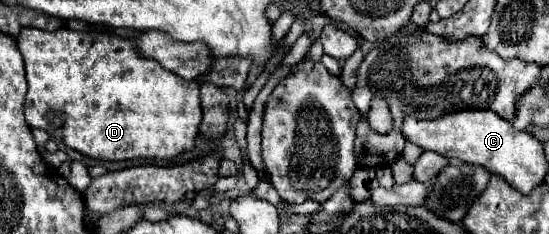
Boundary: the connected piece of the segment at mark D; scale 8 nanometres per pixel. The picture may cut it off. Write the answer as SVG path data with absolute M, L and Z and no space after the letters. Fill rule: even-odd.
M27 29L21 31L17 37L17 47L23 55L25 63L25 77L27 77L27 95L25 95L25 119L31 127L45 129L53 141L61 141L67 147L89 155L93 159L103 159L103 161L127 161L127 159L173 159L185 149L191 149L197 133L199 133L199 123L201 123L201 101L199 101L199 83L197 81L185 81L183 77L163 69L155 59L147 59L137 53L135 43L125 37L115 37L107 33L95 33L95 31L73 31L73 29L57 29L57 31L41 31L41 29Z

